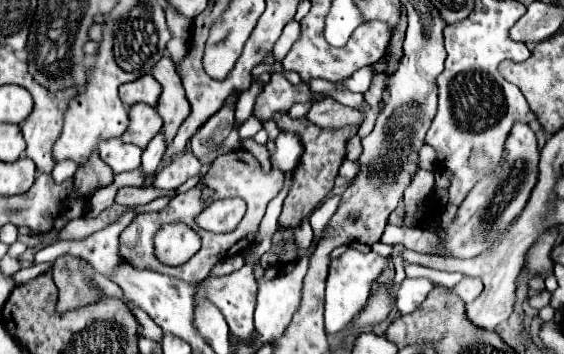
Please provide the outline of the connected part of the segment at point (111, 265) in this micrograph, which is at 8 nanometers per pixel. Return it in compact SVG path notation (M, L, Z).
M127 212L121 216L119 222L111 224L83 240L53 242L35 254L35 262L37 264L53 262L61 254L73 254L73 256L79 256L79 258L85 258L87 262L91 262L99 274L109 278L123 264L123 258L119 252L119 234L129 226L129 222L133 218L135 218L135 212Z

